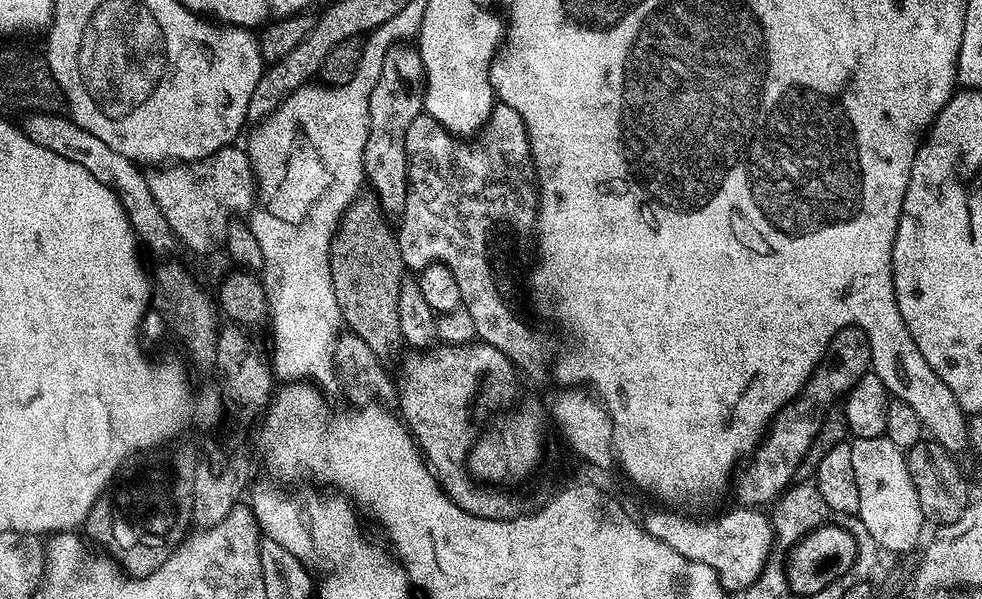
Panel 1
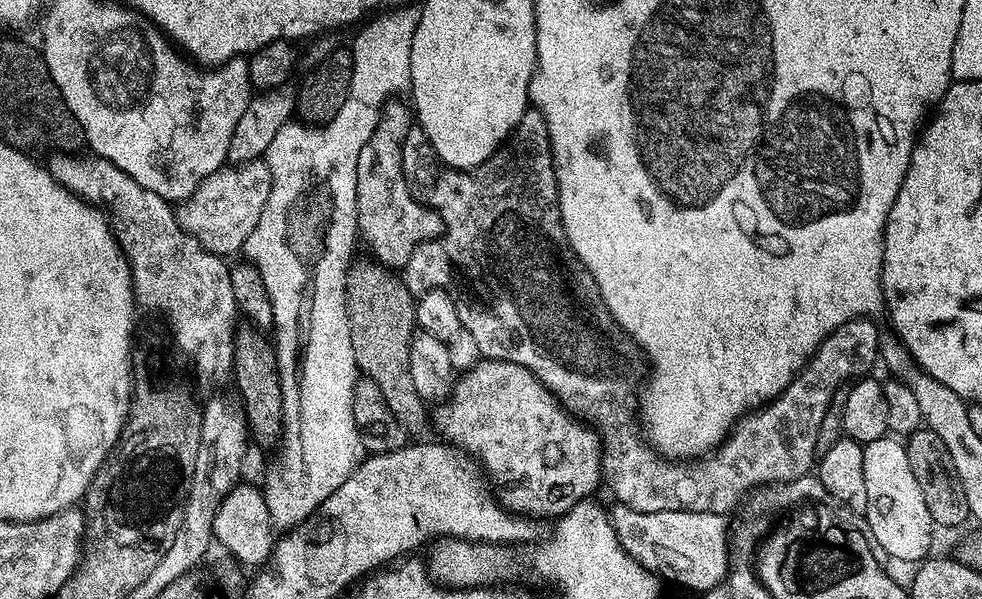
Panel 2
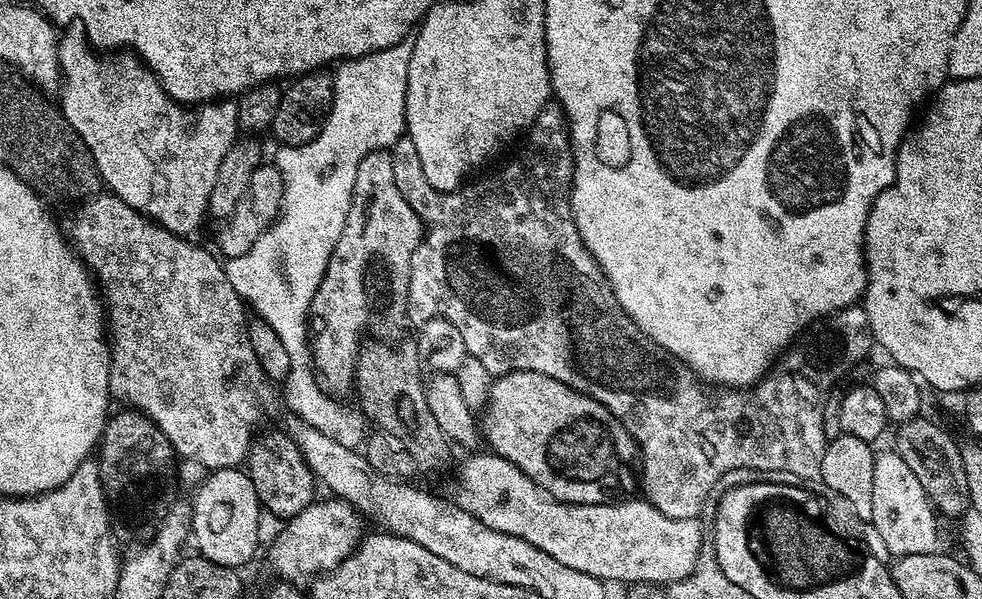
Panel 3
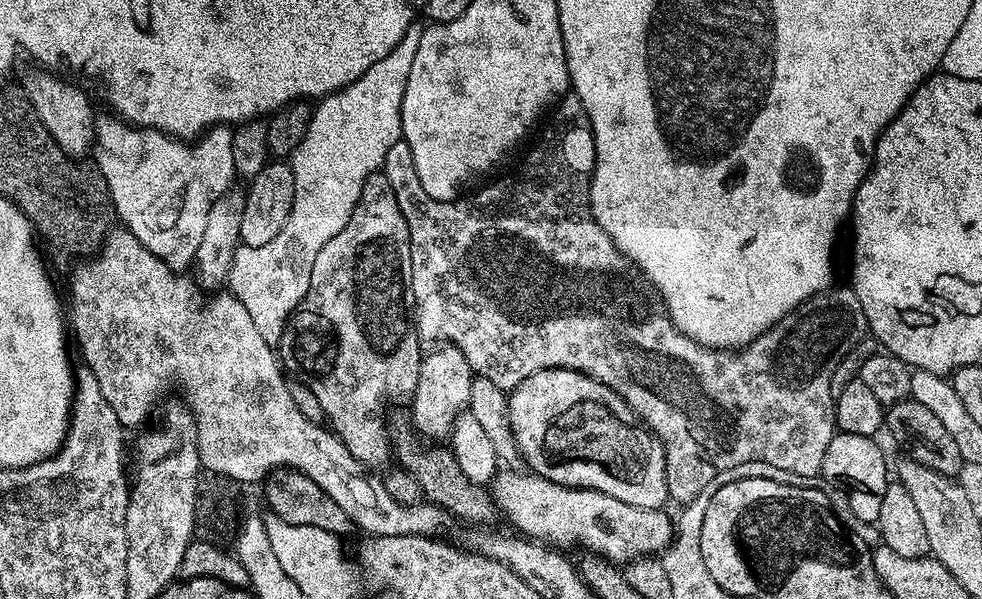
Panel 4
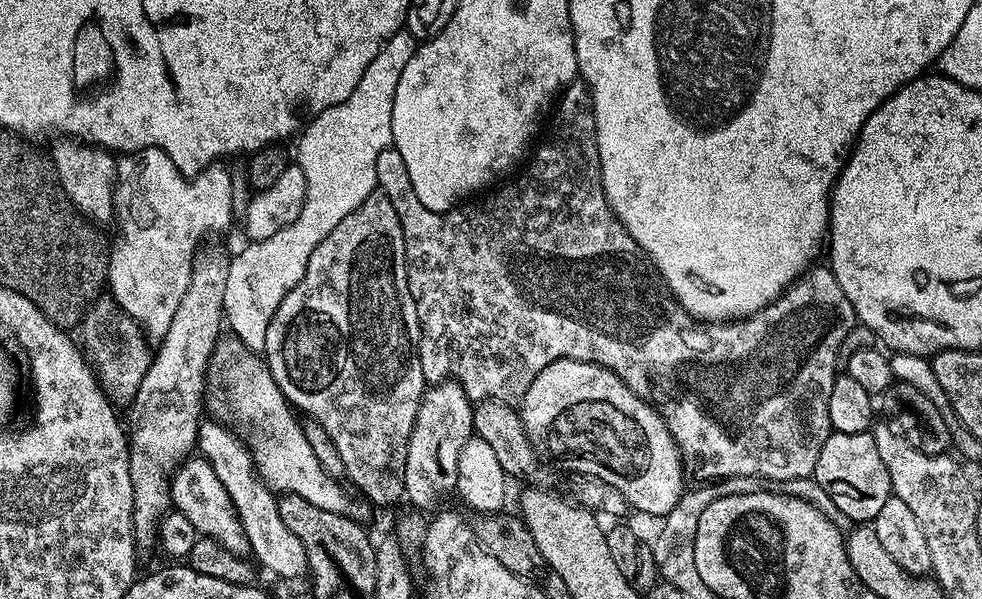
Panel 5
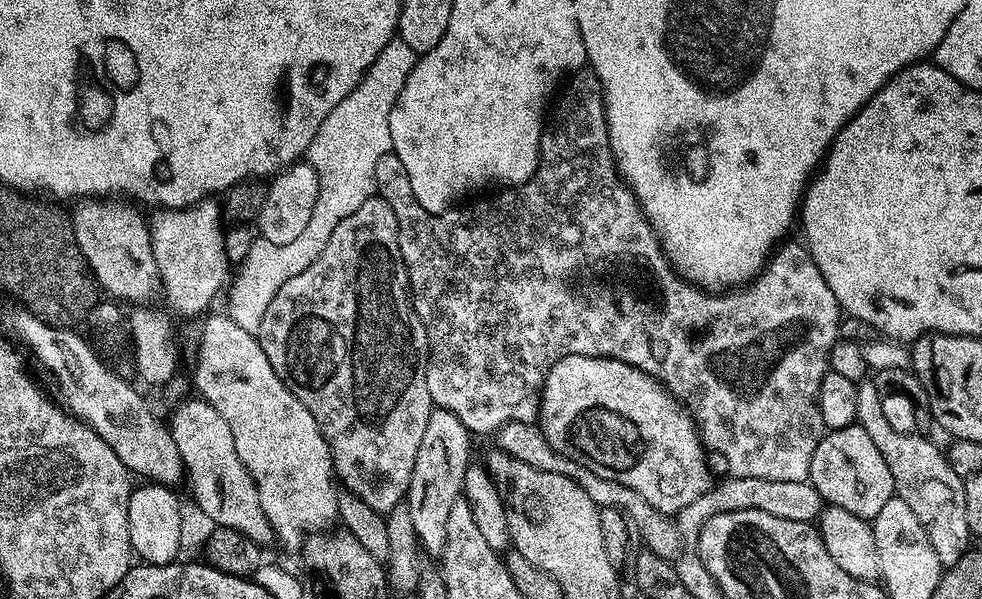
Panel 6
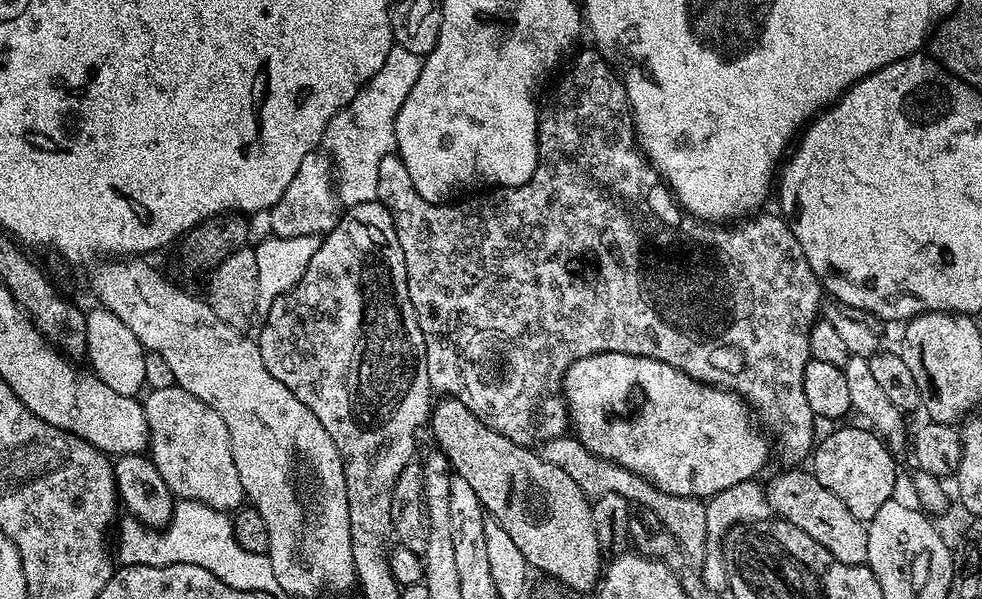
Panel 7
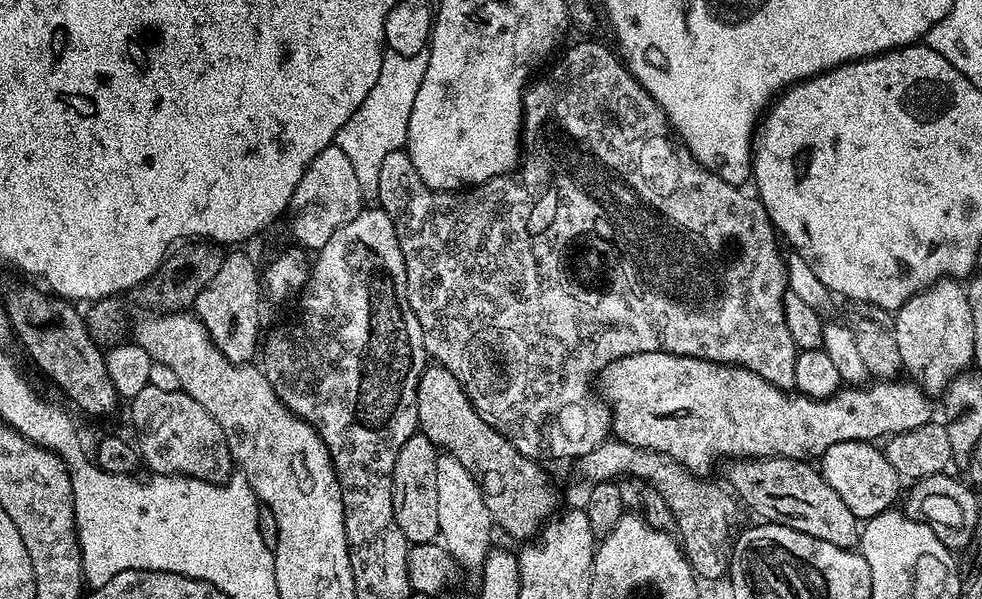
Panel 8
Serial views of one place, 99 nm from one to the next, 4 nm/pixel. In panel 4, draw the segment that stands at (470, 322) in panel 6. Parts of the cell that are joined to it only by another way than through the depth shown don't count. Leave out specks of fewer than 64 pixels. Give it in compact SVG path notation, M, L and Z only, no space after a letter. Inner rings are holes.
M568 94L563 97L555 105L554 111L551 113L552 121L548 125L543 125L544 133L540 136L540 141L533 146L528 152L528 157L525 158L521 164L515 169L515 172L520 175L520 188L498 188L498 192L492 192L492 200L490 204L467 204L463 198L457 198L452 200L452 208L446 208L446 200L435 200L430 198L430 194L426 194L426 190L422 190L422 182L418 182L418 170L414 170L414 156L410 154L410 146L403 138L398 142L394 142L394 146L390 146L390 150L386 150L386 158L384 159L383 173L386 178L386 182L390 182L390 187L394 189L394 198L398 202L398 210L402 210L402 218L406 218L406 226L408 227L408 245L410 246L410 270L412 271L412 278L410 281L410 300L414 305L414 327L416 329L416 335L420 337L421 341L428 342L428 340L444 340L440 342L447 342L449 345L455 346L456 349L463 354L466 358L466 362L470 362L473 373L476 376L482 378L488 378L490 382L494 382L494 386L503 388L505 390L511 390L518 386L518 382L522 382L530 374L534 374L537 368L569 368L575 372L581 372L586 374L590 378L594 378L598 382L602 382L602 386L610 386L610 390L617 392L621 398L628 403L630 410L634 410L634 414L639 418L640 423L645 425L652 435L657 436L664 447L664 457L666 458L666 486L668 487L669 501L675 502L677 505L683 506L689 504L694 498L698 498L698 494L702 494L709 487L707 484L715 478L719 472L728 472L731 468L740 468L743 464L765 464L768 468L776 468L777 473L788 472L793 478L804 478L800 476L814 476L814 478L820 476L820 467L822 466L822 458L826 458L826 446L830 446L833 436L836 435L838 429L836 427L836 402L832 400L830 396L830 378L833 377L834 368L838 366L838 362L843 356L851 350L851 348L861 339L863 339L868 332L868 323L866 322L866 314L862 314L862 302L858 302L858 298L854 294L854 290L851 286L839 286L833 287L827 292L822 292L818 296L812 296L805 304L800 304L790 314L786 314L786 318L782 318L776 323L776 327L764 332L761 336L754 338L745 348L739 350L725 350L723 348L707 348L702 346L698 342L694 342L690 338L686 338L686 334L682 334L674 326L674 322L668 316L668 308L664 304L663 298L660 293L644 279L639 268L632 263L631 260L627 260L624 255L618 250L618 246L614 246L614 242L604 230L602 226L598 226L598 222L592 219L592 204L588 201L588 191L592 185L592 171L596 165L596 147L594 146L594 134L592 133L592 127L588 121L588 115L584 112L584 107L580 99L574 94Z

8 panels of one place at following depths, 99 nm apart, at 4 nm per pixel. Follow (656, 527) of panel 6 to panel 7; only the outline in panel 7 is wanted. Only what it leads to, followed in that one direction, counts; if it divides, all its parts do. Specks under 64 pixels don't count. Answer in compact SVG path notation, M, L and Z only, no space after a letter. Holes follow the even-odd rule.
M572 434L555 436L545 440L543 444L539 445L538 451L543 460L550 462L550 466L558 466L558 470L570 474L570 478L574 478L574 482L578 482L578 486L589 498L597 498L604 494L620 494L637 509L640 507L645 508L648 512L653 512L657 520L655 523L661 529L672 534L688 556L699 562L704 561L706 554L706 510L703 499L695 496L666 494L662 490L658 490L658 486L654 486L646 478L642 478L606 458L598 458L598 454L590 454L590 450L586 450L580 440Z

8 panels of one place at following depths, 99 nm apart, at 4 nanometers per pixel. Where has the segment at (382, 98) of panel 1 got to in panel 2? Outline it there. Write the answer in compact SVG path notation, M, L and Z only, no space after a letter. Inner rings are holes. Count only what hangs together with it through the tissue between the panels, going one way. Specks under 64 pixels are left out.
M396 98L389 99L380 110L374 126L374 134L366 138L362 154L358 154L356 171L356 227L361 241L372 247L379 263L393 269L403 269L422 242L437 240L444 233L440 213L415 200L404 177L402 146L406 134L414 127L414 112L407 103L399 104Z

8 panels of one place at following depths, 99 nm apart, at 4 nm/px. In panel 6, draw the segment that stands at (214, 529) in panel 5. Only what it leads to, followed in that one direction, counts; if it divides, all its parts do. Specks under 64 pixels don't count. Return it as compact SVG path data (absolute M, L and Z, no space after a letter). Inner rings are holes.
M23 310L13 314L12 328L17 338L36 355L37 362L56 379L63 407L77 420L93 428L98 438L122 458L122 466L126 466L129 473L140 475L153 484L169 486L176 486L179 480L181 483L185 479L184 464L169 429L156 421L147 402L126 381L115 376L96 357L93 345L88 345L79 336L79 331L44 324L37 316Z

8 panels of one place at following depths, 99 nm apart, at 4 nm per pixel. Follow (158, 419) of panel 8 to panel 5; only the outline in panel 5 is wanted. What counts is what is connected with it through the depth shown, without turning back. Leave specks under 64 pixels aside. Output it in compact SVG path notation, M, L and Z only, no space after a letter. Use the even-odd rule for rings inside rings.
M205 419L196 434L199 455L208 460L214 468L214 474L218 474L218 482L226 486L226 494L230 494L230 502L236 509L236 517L240 519L255 563L263 571L265 568L284 580L296 580L308 572L306 550L302 542L298 542L296 535L286 530L282 514L278 514L277 493L266 487L264 481L257 476L252 463L252 453L242 443L241 437L235 431L232 432L212 420Z

